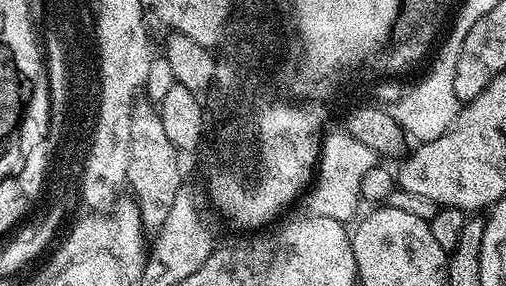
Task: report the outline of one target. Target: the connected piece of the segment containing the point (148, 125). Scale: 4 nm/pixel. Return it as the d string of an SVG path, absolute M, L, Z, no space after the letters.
M137 102L133 106L131 118L131 150L128 187L133 187L132 195L137 202L141 222L146 229L158 230L164 224L177 195L183 192L181 168L177 165L179 153L171 142L158 109L152 103Z

